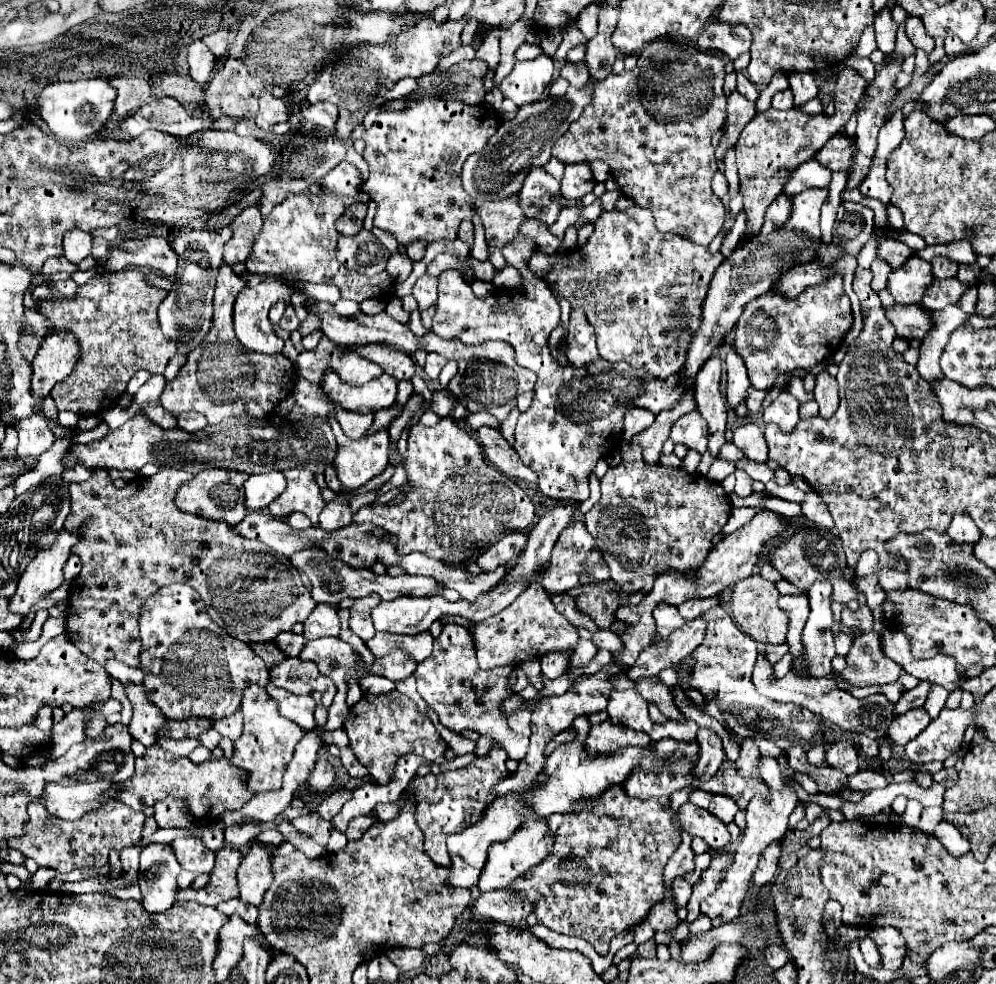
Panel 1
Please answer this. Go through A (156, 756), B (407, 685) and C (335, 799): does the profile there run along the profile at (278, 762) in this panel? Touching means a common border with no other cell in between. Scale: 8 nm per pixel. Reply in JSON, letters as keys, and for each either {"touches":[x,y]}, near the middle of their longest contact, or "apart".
{"A":{"touches":[245,772]},"B":"apart","C":"apart"}

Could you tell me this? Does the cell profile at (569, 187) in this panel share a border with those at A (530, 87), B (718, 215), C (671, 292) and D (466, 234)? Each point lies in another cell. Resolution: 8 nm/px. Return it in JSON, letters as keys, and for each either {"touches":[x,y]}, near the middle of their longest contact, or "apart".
{"A":"apart","B":{"touches":[579,161]},"C":"apart","D":"apart"}

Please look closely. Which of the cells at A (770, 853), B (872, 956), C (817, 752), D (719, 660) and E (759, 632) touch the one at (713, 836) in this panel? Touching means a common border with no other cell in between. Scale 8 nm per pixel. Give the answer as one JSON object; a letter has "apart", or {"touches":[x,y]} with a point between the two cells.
{"A":"apart","B":"apart","C":"apart","D":"apart","E":"apart"}

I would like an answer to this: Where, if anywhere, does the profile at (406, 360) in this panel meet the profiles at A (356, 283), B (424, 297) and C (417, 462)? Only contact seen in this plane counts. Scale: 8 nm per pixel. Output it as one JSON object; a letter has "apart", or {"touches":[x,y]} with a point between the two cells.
{"A":"apart","B":"apart","C":"apart"}

